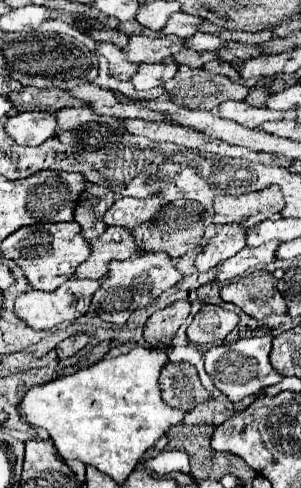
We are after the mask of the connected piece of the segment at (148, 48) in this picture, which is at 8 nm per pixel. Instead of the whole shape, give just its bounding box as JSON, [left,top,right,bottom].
[124,35,186,63]

